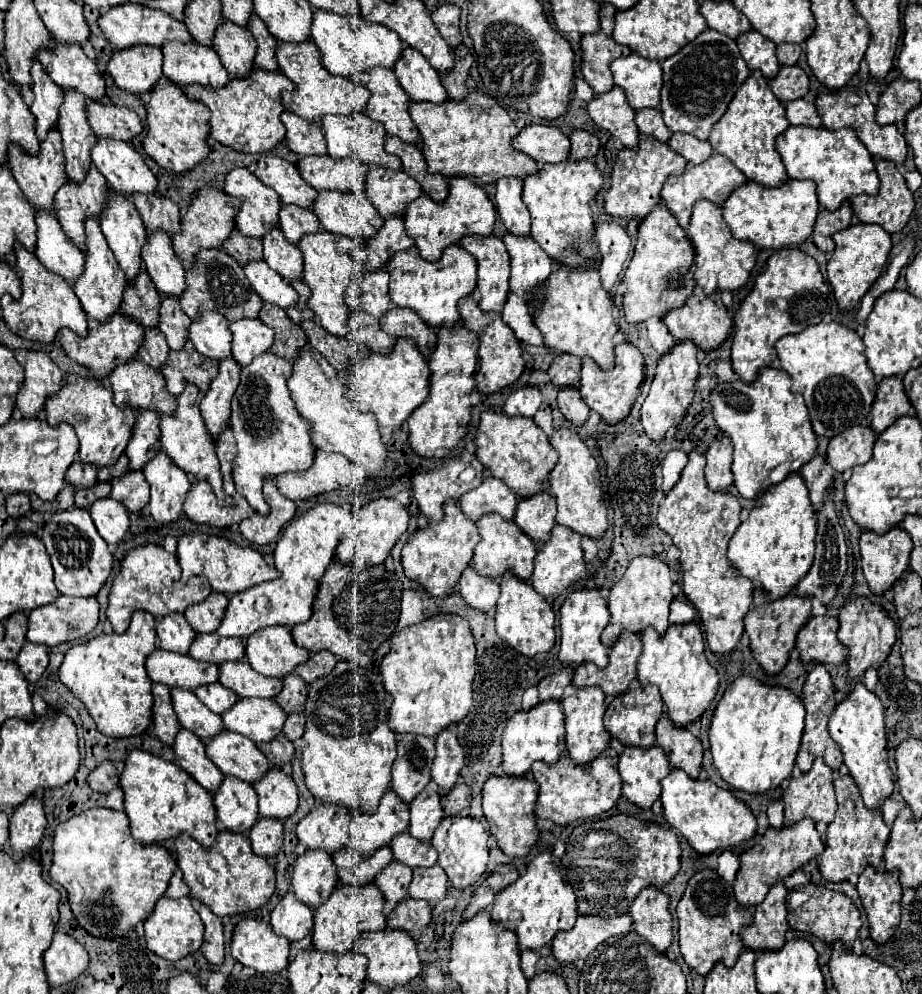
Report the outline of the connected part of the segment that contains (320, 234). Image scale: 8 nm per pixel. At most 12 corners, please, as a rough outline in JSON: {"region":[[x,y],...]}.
{"region":[[306,234],[302,282],[308,308],[334,336],[348,336],[344,294],[352,248],[364,238]]}

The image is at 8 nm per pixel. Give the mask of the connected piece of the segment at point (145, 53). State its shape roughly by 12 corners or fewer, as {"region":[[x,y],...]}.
{"region":[[114,50],[108,74],[122,90],[148,92],[162,78],[162,52]]}

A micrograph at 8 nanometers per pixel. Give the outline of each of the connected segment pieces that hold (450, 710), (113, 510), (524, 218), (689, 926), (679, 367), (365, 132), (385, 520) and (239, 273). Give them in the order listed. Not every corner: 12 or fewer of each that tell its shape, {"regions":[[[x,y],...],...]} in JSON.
{"regions":[[[458,614],[398,630],[380,662],[390,728],[436,736],[472,704]],[[110,496],[92,504],[90,514],[110,546],[124,540],[130,522],[122,502]],[[502,176],[496,210],[514,234],[530,232],[522,180]],[[716,870],[676,906],[680,952],[706,976],[734,966],[752,914]],[[692,340],[660,356],[642,426],[662,440],[678,426],[698,378]],[[364,112],[322,118],[328,154],[400,168]],[[394,498],[352,510],[338,560],[382,564],[408,528]],[[222,248],[186,268],[180,308],[230,322],[258,318],[262,300]]]}

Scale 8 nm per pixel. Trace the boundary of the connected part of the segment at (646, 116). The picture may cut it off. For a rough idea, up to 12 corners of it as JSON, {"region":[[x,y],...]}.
{"region":[[658,108],[636,112],[636,126],[642,134],[668,142],[672,136]]}

